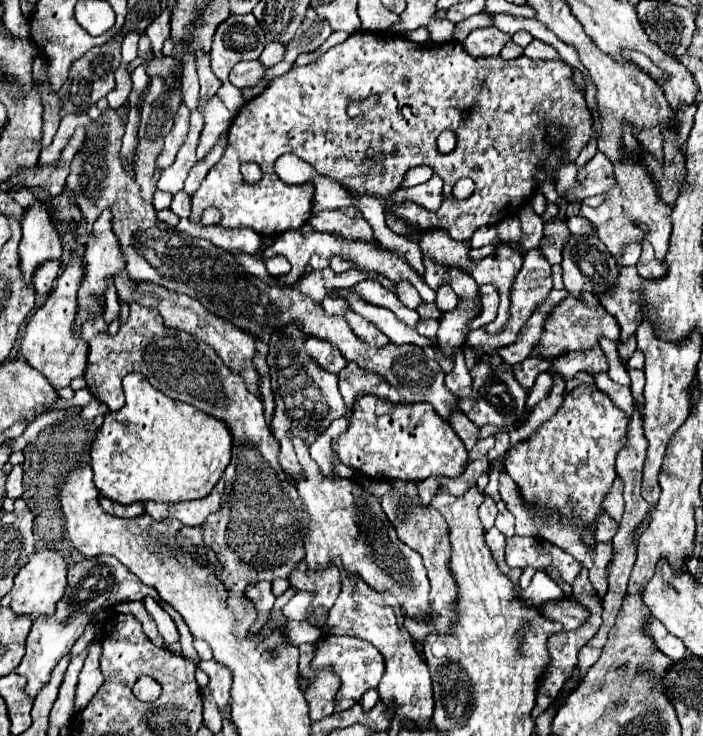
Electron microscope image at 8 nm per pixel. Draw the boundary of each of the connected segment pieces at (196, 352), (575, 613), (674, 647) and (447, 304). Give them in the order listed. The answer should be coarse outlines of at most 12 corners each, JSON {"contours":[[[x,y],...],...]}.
{"contours":[[[131,304],[89,340],[85,382],[111,411],[141,372],[233,436],[201,524],[235,598],[289,578],[309,520],[263,402],[211,346]],[[567,600],[539,606],[545,618],[561,622],[565,630],[583,626],[589,610]],[[651,618],[647,634],[657,648],[675,662],[687,657],[687,648],[671,636],[659,620]],[[451,286],[437,288],[437,304],[443,312],[453,310],[459,298]]]}

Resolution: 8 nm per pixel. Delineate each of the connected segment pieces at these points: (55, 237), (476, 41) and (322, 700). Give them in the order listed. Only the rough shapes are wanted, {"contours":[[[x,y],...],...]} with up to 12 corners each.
{"contours":[[[39,198],[21,216],[19,266],[31,286],[39,264],[61,258],[61,240]],[[491,26],[471,32],[463,46],[475,58],[497,56],[509,34]],[[315,644],[299,648],[299,672],[311,720],[333,714],[341,680],[333,670],[313,670]]]}

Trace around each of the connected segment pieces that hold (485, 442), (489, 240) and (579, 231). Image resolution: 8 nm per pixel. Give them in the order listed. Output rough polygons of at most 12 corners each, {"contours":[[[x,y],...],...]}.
{"contours":[[[483,438],[469,450],[469,462],[483,458],[495,444]],[[483,226],[469,246],[479,248],[495,242],[495,226]],[[582,216],[567,219],[567,226],[575,236],[593,234],[591,222]]]}

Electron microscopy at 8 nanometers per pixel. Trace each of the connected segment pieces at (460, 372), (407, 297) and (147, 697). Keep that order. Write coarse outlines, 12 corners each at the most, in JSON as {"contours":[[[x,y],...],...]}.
{"contours":[[[463,350],[455,352],[455,368],[445,376],[445,386],[455,394],[469,396],[471,376]],[[408,281],[395,282],[392,292],[408,308],[422,302]],[[141,676],[133,686],[135,698],[153,702],[161,686],[153,678]]]}

